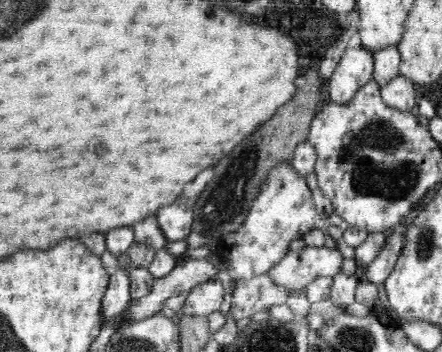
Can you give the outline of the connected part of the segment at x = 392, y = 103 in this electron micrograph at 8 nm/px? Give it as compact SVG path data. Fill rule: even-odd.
M400 74L380 88L380 95L387 106L403 112L415 112L421 97L419 88Z

